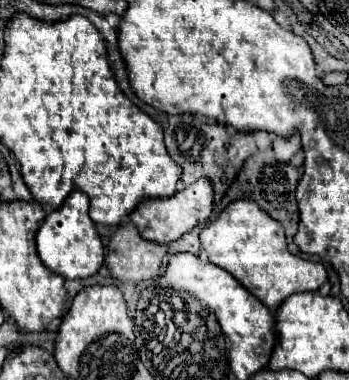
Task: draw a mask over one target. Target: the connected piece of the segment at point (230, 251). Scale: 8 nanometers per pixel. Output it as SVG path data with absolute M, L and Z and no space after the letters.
M236 200L222 210L222 214L200 232L200 244L212 264L228 270L272 312L276 312L288 296L298 292L316 292L328 282L328 272L322 262L290 254L282 226L276 220L270 220L270 216L250 200Z

